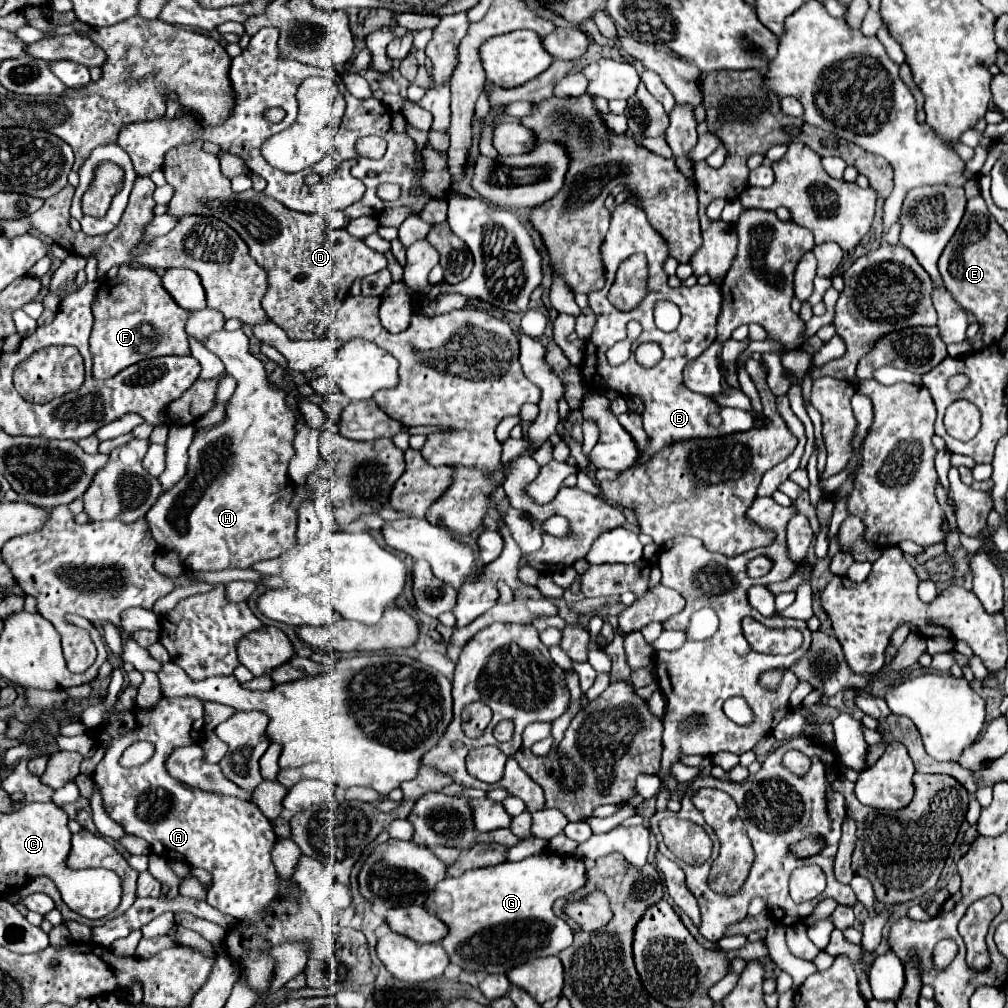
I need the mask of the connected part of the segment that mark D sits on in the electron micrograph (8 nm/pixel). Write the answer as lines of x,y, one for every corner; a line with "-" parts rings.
202,140
170,148
164,154
162,172
174,188
168,214
176,220
198,214
212,216
232,226
248,244
250,254
268,272
270,288
262,300
268,312
292,340
322,338
334,322
340,302
356,278
374,274
388,266
382,252
368,248
346,230
330,230
320,214
300,214
288,210
264,192
248,190
248,196
234,196
230,180
220,172
218,156
202,150

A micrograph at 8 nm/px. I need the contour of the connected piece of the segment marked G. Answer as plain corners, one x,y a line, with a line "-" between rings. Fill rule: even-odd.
550,852
534,854
520,862
506,862
490,868
468,870
459,877
447,876
439,882
434,892
426,900
426,908
436,914
440,920
450,924
450,932
442,946
446,948
450,962
462,966
470,972
490,972
490,974
506,974
518,964
528,962
534,956
558,956
564,948
572,944
572,928
566,920
558,918
552,912
552,904
558,898
566,898
586,884
586,866
582,858
558,856

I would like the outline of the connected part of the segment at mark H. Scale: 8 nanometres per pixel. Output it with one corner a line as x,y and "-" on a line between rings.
222,330
222,332
216,332
214,336
210,336
210,340
206,340
206,348
210,348
214,354
220,356
220,360
224,362
226,366
226,374
230,374
236,382
238,382
238,388
236,392
232,394
232,398
228,400
228,406
226,406
226,416
222,422
214,424
214,426
206,426
206,428
200,428
196,430
194,434
194,440
188,448
188,478
182,478
178,482
178,486
170,488
170,492
162,494
158,498
158,502
148,510
146,518
148,518
148,524
150,524
150,530
152,530
152,536
154,540
160,544
162,550
174,550
180,554
182,562
186,568
190,570
226,570
226,568
250,568
252,564
260,562
260,560
266,560
266,558
276,558
276,556
282,556
284,552
288,552
290,548
296,546
296,528
298,528
298,514
296,510
290,506
290,500
294,496
294,484
290,482
288,478
288,462
290,458
294,456
294,436
296,436
296,424
298,424
298,418
302,416
302,412
298,408
292,408
288,402
286,402
286,392
278,386
274,386
270,380
268,380
268,374
266,374
266,368
264,364
256,358
256,356
250,356
248,352
248,338
242,330
234,330
234,332
228,332
228,330

